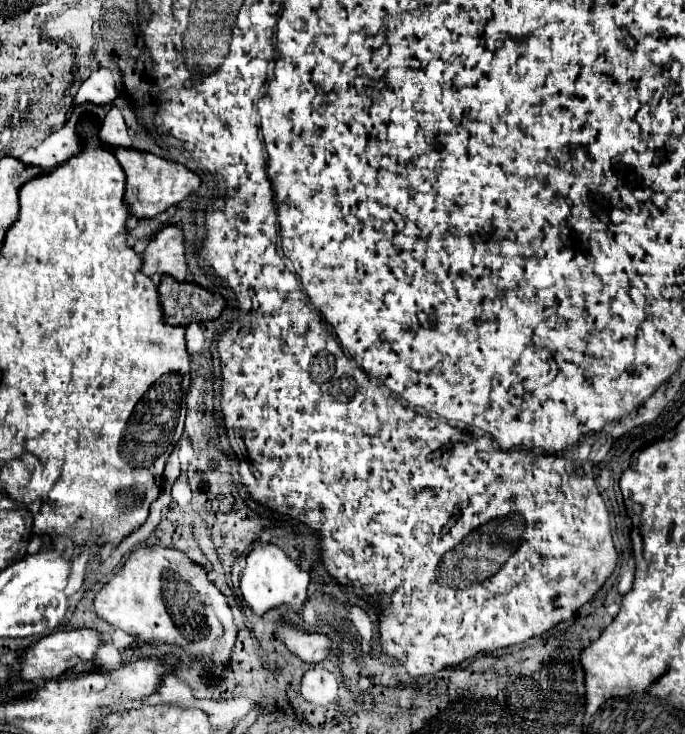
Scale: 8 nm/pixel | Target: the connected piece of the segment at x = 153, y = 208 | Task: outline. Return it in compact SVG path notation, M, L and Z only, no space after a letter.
M112 148L112 152L126 174L124 202L128 206L128 212L130 216L136 216L140 220L154 218L156 214L164 212L168 206L176 206L180 200L184 200L190 192L198 190L200 186L200 178L178 162L164 160L160 156L154 156L150 152L140 152L134 148Z

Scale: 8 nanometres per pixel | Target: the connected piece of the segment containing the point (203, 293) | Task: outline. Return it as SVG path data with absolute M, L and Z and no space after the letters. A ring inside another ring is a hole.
M162 276L158 294L164 322L178 326L214 320L226 306L220 294L212 294L194 282L176 282L170 276Z

